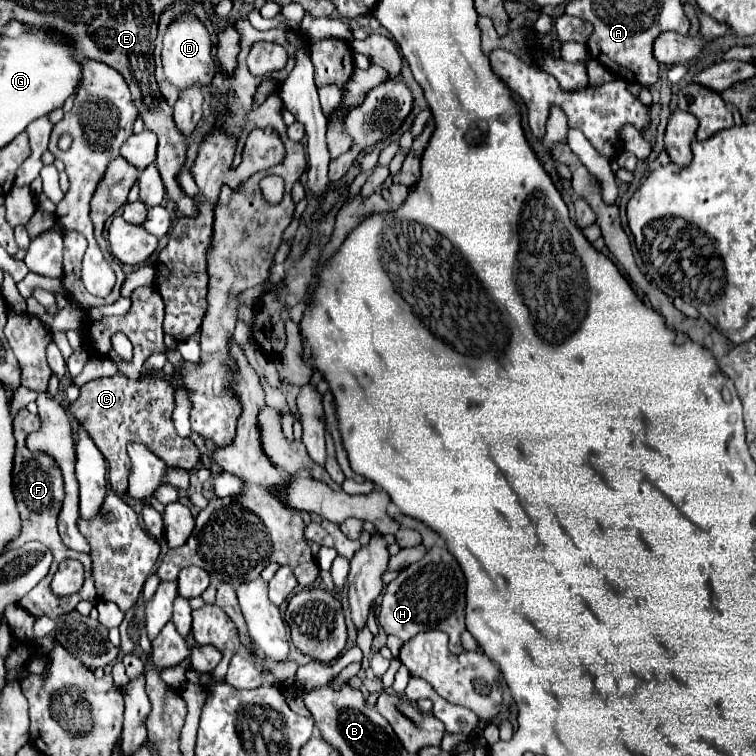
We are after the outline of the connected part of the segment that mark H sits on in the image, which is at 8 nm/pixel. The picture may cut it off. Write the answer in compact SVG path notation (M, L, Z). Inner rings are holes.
M435 545L427 551L427 555L421 561L409 565L407 569L401 569L399 575L385 587L379 613L377 613L377 621L389 635L397 635L401 641L409 641L419 631L431 631L431 629L445 631L449 635L449 649L455 655L459 655L463 651L461 633L465 631L465 575L457 559L445 547Z

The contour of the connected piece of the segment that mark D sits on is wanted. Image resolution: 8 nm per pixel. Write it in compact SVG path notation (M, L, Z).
M183 15L167 29L163 37L163 71L167 81L173 83L179 91L189 89L193 85L207 87L211 83L211 77L215 75L215 65L211 55L211 35L197 17Z

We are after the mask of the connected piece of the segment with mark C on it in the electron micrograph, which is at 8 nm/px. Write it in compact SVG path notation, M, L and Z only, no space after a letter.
M147 373L137 381L131 381L125 375L93 379L81 387L79 399L69 405L69 413L85 427L87 435L107 459L109 481L117 495L127 493L127 473L131 465L127 465L125 445L129 441L143 441L157 457L167 461L167 465L191 471L199 463L197 445L189 437L179 437L173 427L173 409L175 389L165 377L155 373Z

